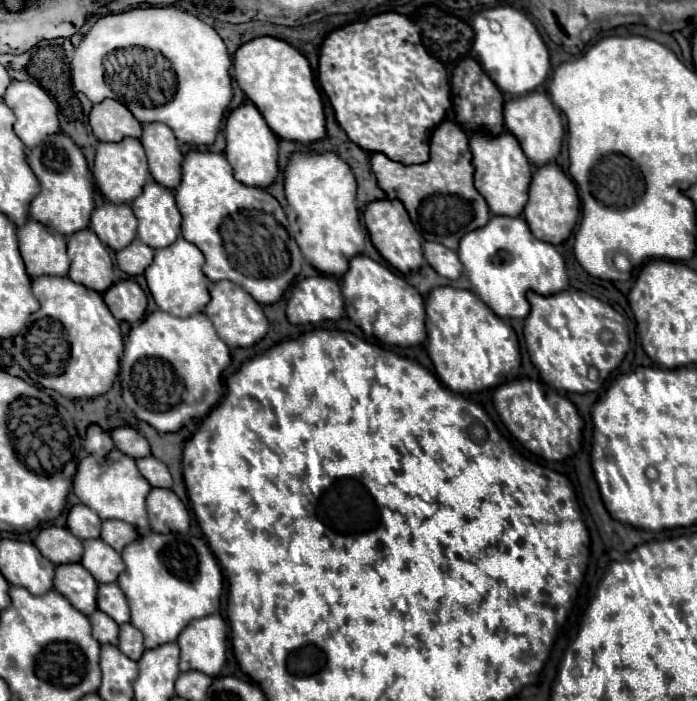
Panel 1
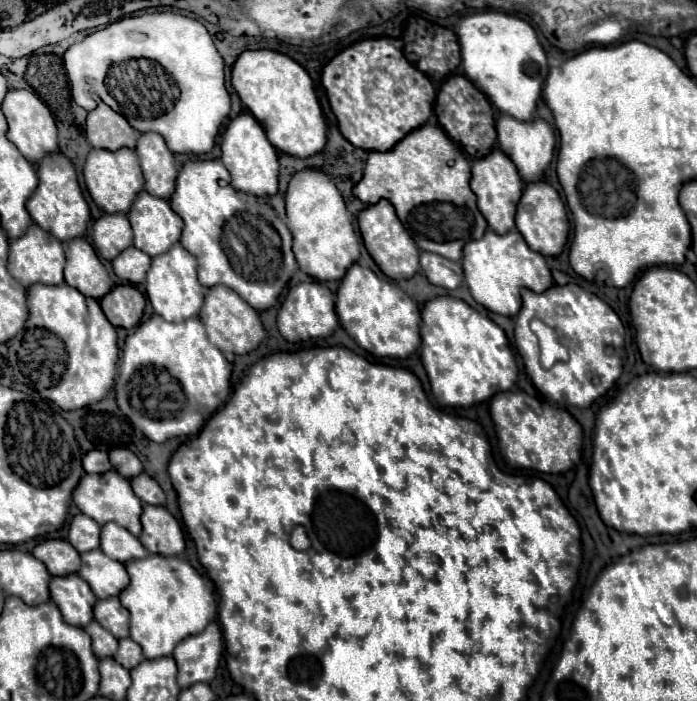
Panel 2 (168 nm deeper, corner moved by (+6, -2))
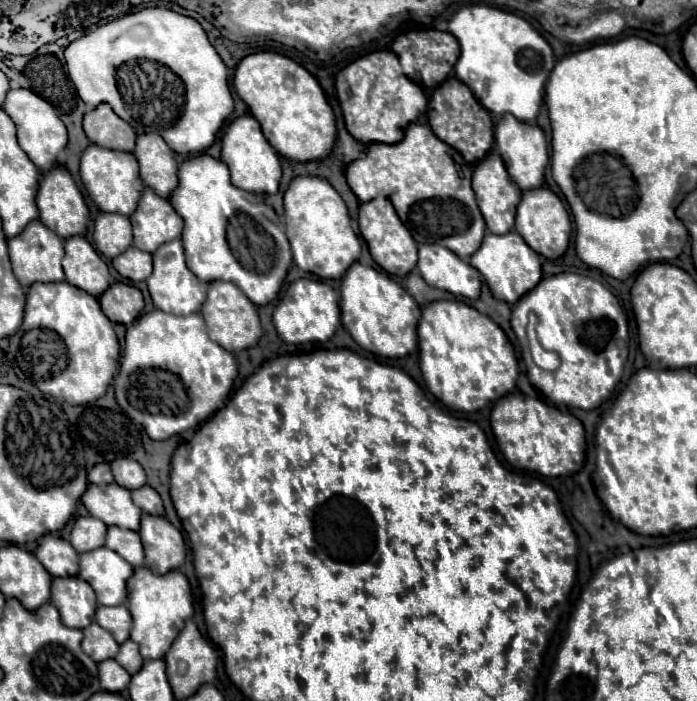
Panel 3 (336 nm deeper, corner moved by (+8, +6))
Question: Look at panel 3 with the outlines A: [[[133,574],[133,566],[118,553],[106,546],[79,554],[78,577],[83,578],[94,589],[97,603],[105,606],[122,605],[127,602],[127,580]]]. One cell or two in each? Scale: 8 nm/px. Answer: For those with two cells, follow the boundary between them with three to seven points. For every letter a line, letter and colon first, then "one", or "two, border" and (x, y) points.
A: one

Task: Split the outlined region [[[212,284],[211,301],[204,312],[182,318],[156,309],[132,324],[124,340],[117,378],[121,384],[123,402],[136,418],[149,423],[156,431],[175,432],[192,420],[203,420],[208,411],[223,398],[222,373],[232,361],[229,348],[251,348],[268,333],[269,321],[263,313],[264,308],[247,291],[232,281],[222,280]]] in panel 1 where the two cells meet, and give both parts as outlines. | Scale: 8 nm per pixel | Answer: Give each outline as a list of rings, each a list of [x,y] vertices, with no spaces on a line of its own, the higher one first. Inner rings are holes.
[[[222,280],[212,282],[211,301],[206,305],[204,313],[213,322],[219,338],[230,348],[251,348],[266,336],[269,321],[263,313],[264,308],[251,295],[232,281]]]
[[[156,309],[132,324],[120,357],[117,380],[121,384],[123,402],[140,421],[149,423],[156,431],[175,432],[192,420],[203,420],[214,405],[223,398],[223,371],[231,364],[229,347],[217,335],[213,322],[204,312],[190,317],[173,317]]]

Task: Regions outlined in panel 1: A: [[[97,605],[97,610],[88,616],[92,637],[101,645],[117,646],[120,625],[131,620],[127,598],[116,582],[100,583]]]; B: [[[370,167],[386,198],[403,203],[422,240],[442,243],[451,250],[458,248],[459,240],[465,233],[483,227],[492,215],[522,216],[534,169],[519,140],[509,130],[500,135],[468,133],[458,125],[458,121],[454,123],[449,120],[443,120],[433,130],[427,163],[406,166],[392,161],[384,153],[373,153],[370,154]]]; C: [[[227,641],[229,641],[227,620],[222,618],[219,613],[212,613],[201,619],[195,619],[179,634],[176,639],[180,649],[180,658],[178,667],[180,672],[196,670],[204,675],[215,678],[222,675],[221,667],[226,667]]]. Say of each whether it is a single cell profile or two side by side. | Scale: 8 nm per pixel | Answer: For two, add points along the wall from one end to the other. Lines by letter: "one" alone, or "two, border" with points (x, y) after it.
A: two, border (98, 607), (108, 614), (119, 625)
B: two, border (469, 133), (467, 137), (474, 168), (474, 188), (484, 199), (492, 214)
C: one

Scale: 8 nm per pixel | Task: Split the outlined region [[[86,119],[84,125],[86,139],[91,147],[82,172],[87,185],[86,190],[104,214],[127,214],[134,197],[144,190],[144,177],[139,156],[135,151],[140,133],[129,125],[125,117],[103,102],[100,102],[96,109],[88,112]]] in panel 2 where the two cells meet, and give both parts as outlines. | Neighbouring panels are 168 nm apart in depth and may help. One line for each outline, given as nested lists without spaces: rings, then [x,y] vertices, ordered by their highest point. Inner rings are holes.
[[[100,102],[96,109],[88,112],[86,119],[86,139],[91,148],[117,151],[126,147],[135,150],[139,131],[105,103]]]
[[[122,147],[117,151],[91,148],[83,166],[83,177],[87,191],[95,205],[104,214],[127,214],[134,197],[144,190],[144,177],[140,167],[139,156],[135,150]]]

